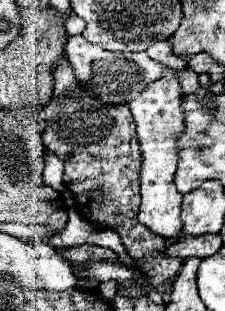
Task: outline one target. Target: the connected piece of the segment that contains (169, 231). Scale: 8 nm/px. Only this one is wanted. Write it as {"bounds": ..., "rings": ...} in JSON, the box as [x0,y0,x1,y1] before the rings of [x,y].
{"bounds":[128,39,186,239],"rings":[[[170,39],[154,43],[148,51],[148,57],[154,61],[162,63],[166,73],[146,85],[146,89],[128,101],[130,111],[136,121],[136,133],[138,133],[138,143],[140,143],[140,153],[142,153],[142,169],[140,169],[140,223],[144,223],[150,231],[164,239],[178,239],[182,235],[182,221],[180,221],[180,209],[182,209],[182,195],[178,193],[174,185],[174,175],[178,169],[178,159],[180,159],[180,147],[178,139],[186,131],[186,121],[184,121],[184,109],[182,109],[182,87],[178,73],[186,69],[186,59],[178,53],[174,53],[174,47]]]}

